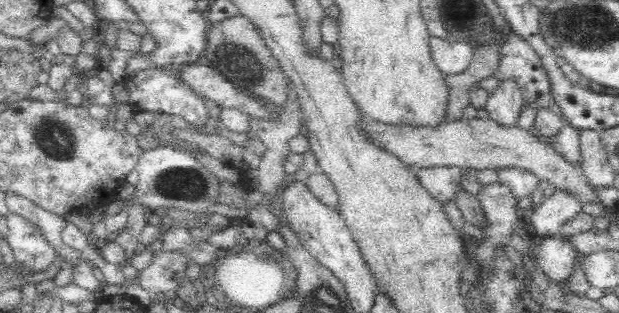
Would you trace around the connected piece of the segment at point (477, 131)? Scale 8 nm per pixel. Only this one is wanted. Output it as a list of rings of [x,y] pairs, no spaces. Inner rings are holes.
[[[465,116],[445,121],[437,128],[387,126],[367,117],[361,117],[356,126],[364,138],[405,165],[419,169],[453,166],[475,171],[513,166],[533,173],[539,181],[549,182],[559,192],[570,194],[582,207],[601,202],[581,165],[565,160],[549,144],[541,142],[537,136],[521,127],[506,128],[495,124],[491,119],[468,119]]]

